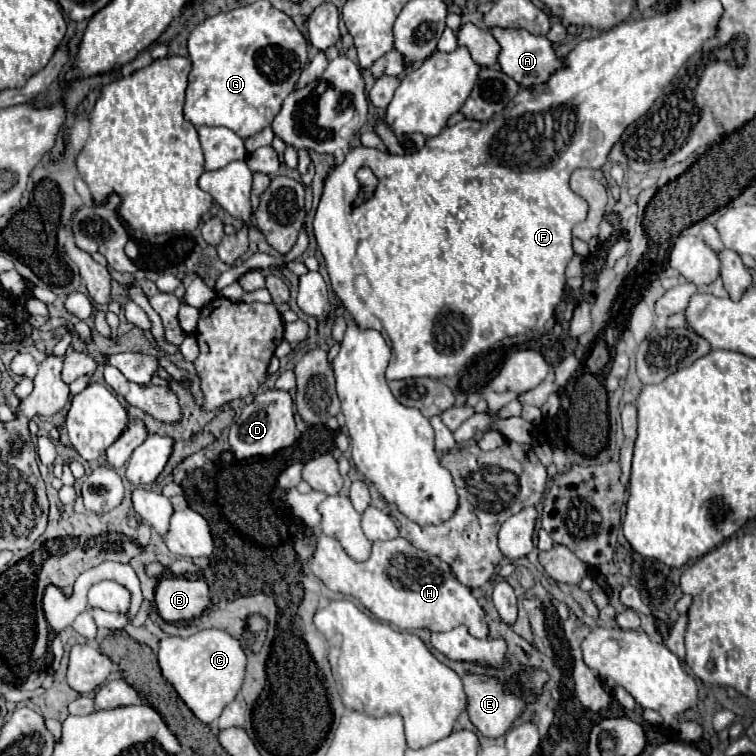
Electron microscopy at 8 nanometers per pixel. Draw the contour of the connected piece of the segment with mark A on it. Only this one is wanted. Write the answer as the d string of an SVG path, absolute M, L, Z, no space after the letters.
M494 28L490 32L496 38L496 42L500 44L498 64L500 64L502 72L506 76L514 78L522 90L546 84L550 74L554 74L554 70L560 70L564 66L564 58L556 54L554 44L546 36L534 36L526 30L500 30L500 28Z

